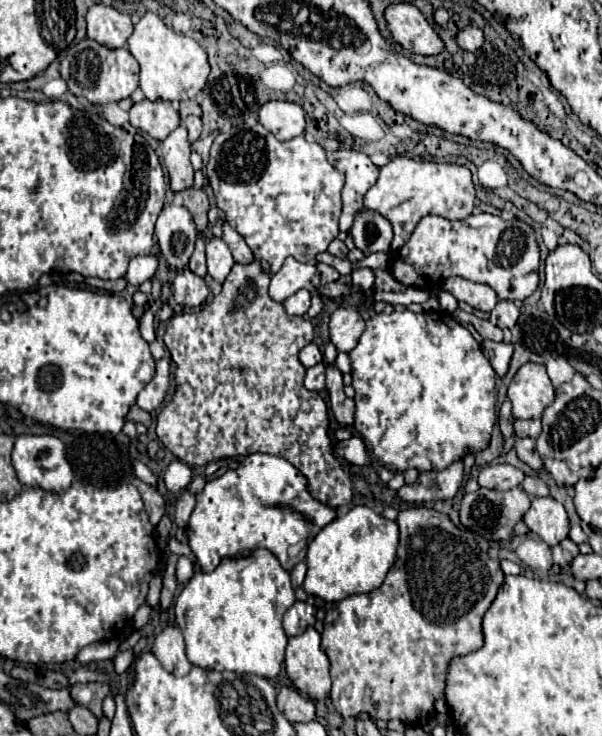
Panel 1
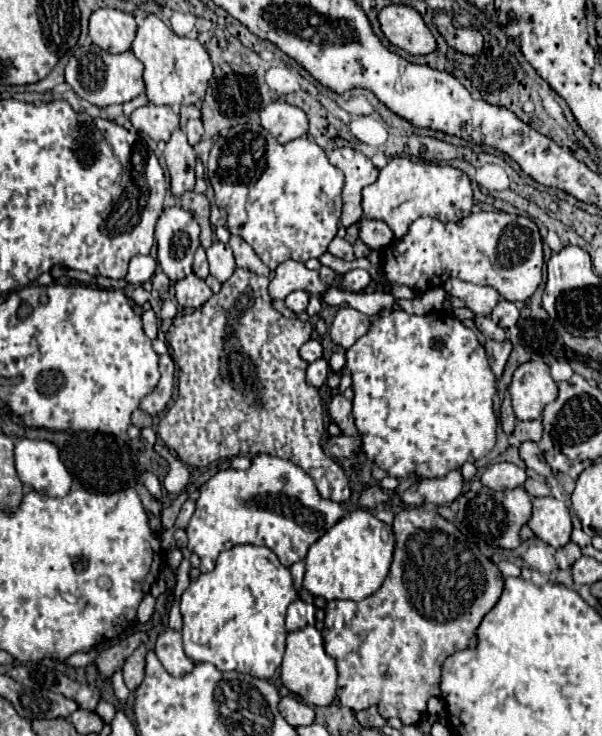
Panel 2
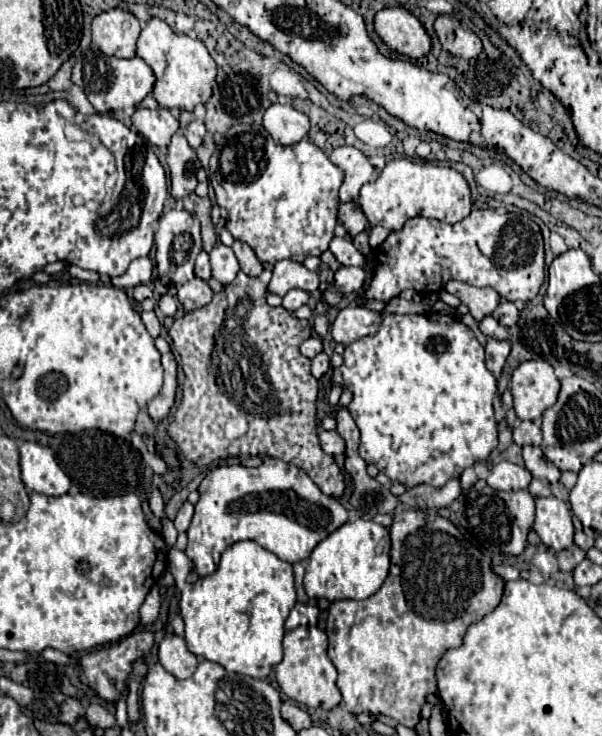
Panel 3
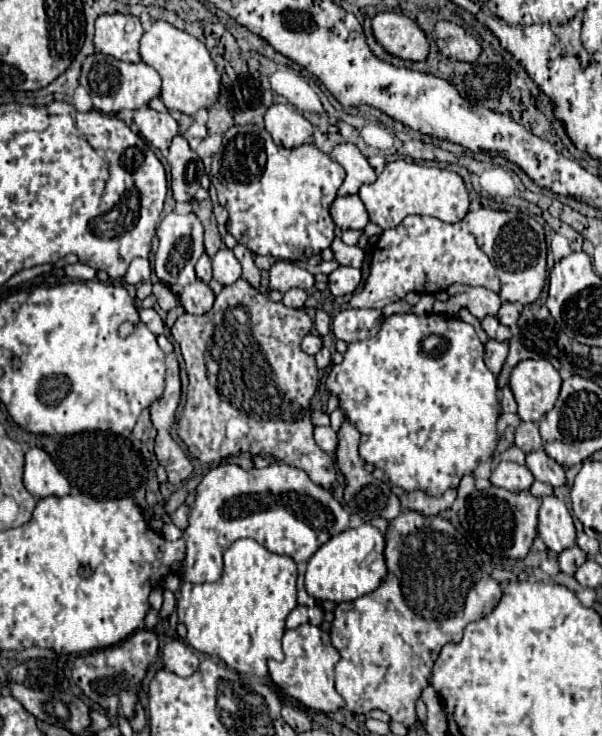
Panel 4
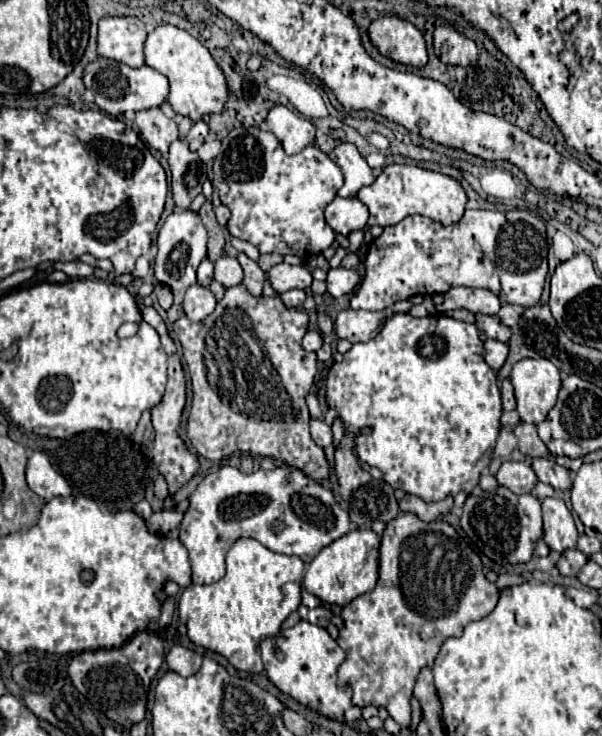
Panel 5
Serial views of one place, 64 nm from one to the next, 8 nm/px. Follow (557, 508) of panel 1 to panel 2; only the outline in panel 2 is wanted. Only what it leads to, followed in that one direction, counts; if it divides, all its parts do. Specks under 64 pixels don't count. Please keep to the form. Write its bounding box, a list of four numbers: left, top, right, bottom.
[528,496,572,548]

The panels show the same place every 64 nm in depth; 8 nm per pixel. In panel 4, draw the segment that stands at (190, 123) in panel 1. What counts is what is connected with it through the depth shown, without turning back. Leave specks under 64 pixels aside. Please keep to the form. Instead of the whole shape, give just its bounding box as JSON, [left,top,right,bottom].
[184,122,208,150]

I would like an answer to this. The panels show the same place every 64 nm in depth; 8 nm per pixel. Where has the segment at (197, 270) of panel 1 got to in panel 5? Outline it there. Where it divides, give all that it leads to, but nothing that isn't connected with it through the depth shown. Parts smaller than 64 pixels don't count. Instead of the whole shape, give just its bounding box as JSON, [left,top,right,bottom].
[198,260,214,286]

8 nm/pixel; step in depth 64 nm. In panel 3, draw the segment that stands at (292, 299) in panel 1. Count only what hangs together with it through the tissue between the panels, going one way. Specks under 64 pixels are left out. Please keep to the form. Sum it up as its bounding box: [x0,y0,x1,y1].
[282,290,308,310]

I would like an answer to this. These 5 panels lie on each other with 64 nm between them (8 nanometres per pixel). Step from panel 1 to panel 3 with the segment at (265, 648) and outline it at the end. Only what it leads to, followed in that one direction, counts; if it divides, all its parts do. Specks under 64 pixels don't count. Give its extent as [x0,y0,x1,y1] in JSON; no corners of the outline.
[176,540,296,680]

